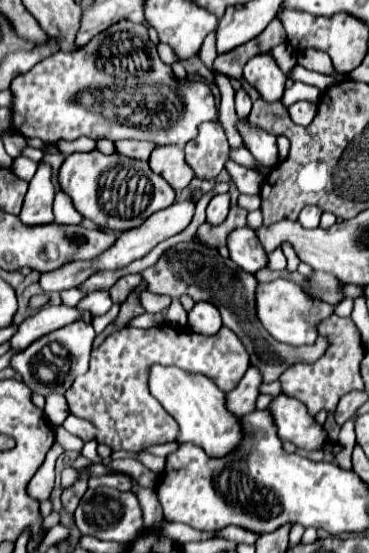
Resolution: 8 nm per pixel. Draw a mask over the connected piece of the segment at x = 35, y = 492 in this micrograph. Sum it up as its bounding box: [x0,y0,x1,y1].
[29,444,63,502]

